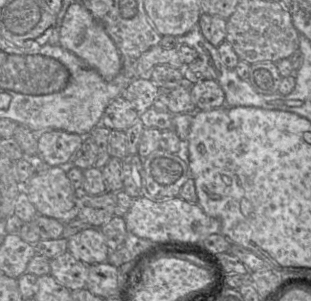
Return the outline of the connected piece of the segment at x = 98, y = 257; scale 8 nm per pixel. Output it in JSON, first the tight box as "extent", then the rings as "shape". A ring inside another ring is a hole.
{"extent":[68,228,110,266],"shape":[[[88,228],[71,236],[68,252],[87,266],[108,261],[110,249],[99,228]]]}

